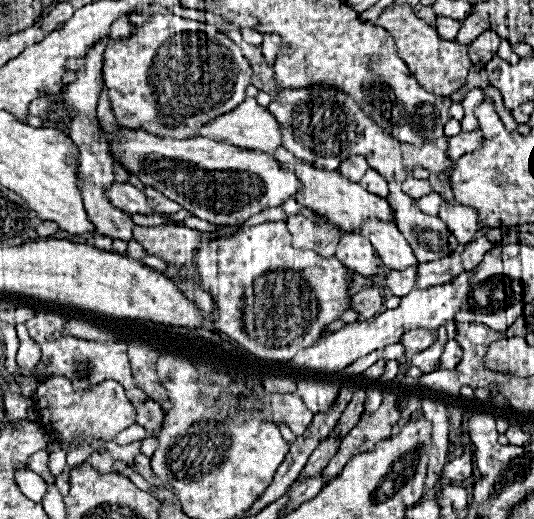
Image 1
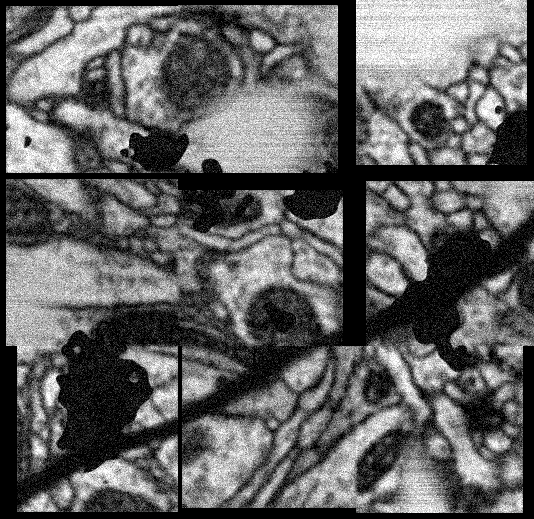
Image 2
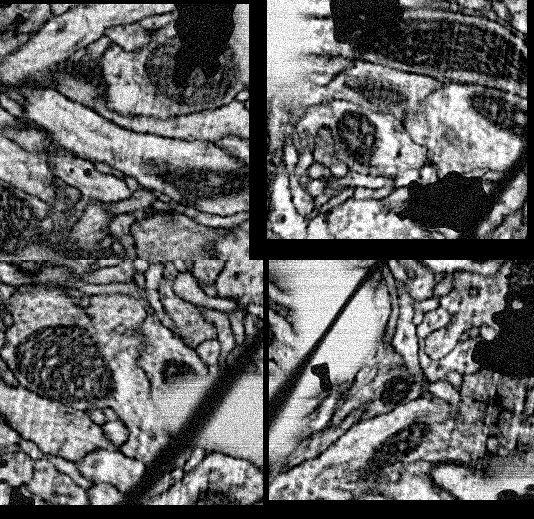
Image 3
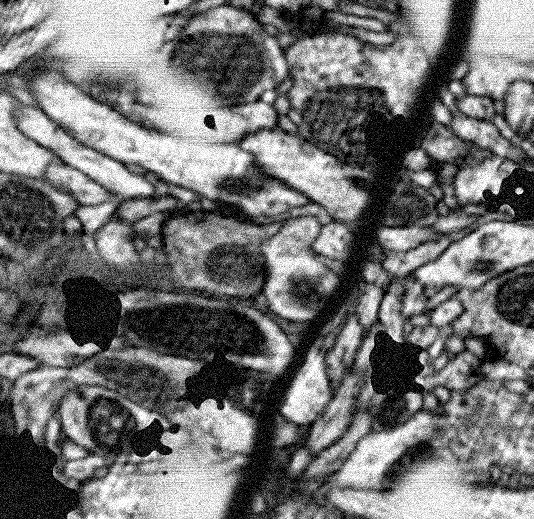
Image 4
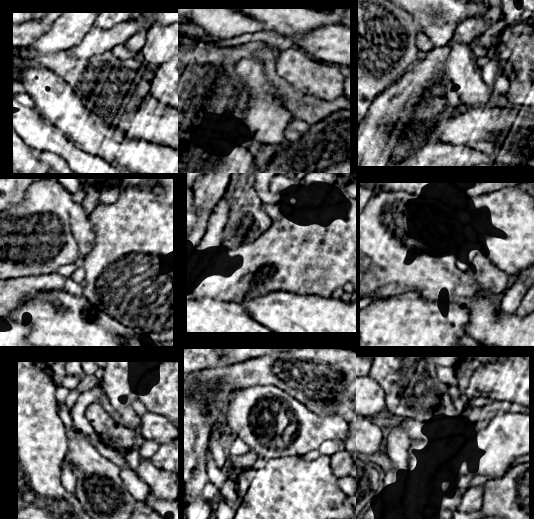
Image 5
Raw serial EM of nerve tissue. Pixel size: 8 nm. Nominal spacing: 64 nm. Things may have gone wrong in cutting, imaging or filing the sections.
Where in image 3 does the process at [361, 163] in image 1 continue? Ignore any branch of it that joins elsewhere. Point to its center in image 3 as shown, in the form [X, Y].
[99, 417]

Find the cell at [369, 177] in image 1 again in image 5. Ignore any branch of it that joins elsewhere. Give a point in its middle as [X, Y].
[356, 365]

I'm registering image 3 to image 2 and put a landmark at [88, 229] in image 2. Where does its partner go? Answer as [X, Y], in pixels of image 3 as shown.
[67, 224]

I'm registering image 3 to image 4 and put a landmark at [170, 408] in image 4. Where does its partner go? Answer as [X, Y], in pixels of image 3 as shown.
[418, 127]

